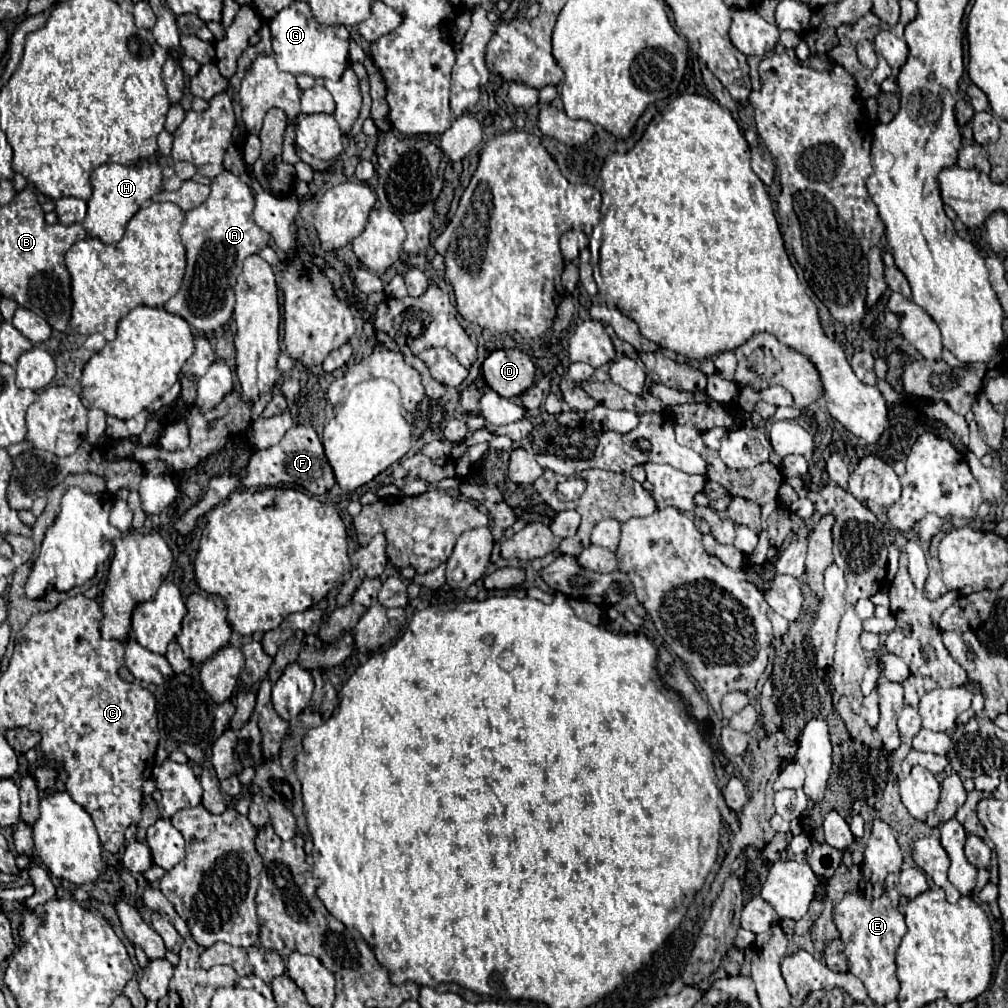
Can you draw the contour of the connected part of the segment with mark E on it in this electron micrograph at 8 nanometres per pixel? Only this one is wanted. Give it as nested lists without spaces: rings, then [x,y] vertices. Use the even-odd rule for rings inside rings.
[[[846,894],[842,902],[834,906],[834,922],[840,932],[840,940],[844,942],[844,954],[848,960],[848,970],[862,980],[868,990],[868,996],[874,1004],[884,1006],[896,1000],[900,984],[896,978],[896,950],[900,940],[906,934],[904,916],[890,904],[890,898],[882,894],[880,898],[868,900],[864,894]]]

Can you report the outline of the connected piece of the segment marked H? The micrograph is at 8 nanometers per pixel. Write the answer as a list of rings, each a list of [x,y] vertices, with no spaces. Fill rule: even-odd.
[[[138,160],[136,164],[104,164],[92,174],[92,198],[88,200],[88,214],[82,222],[88,236],[100,238],[106,244],[116,244],[124,236],[126,222],[144,206],[156,192],[162,190],[162,166],[152,160]]]

